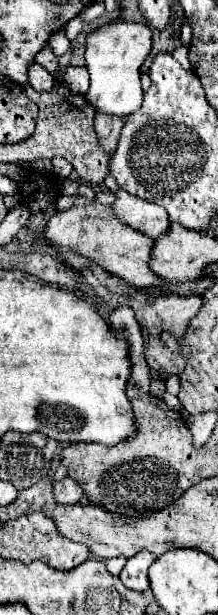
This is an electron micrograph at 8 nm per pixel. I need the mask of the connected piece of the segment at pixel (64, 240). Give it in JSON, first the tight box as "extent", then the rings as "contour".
{"extent":[44,204,158,288],"contour":[[[86,204],[86,206],[70,206],[64,212],[56,212],[50,222],[46,224],[44,236],[52,248],[58,252],[78,252],[84,258],[94,260],[98,266],[106,268],[108,274],[130,282],[132,286],[146,288],[158,284],[158,276],[148,268],[148,258],[154,240],[132,230],[130,226],[122,224],[110,206],[102,204]]]}

